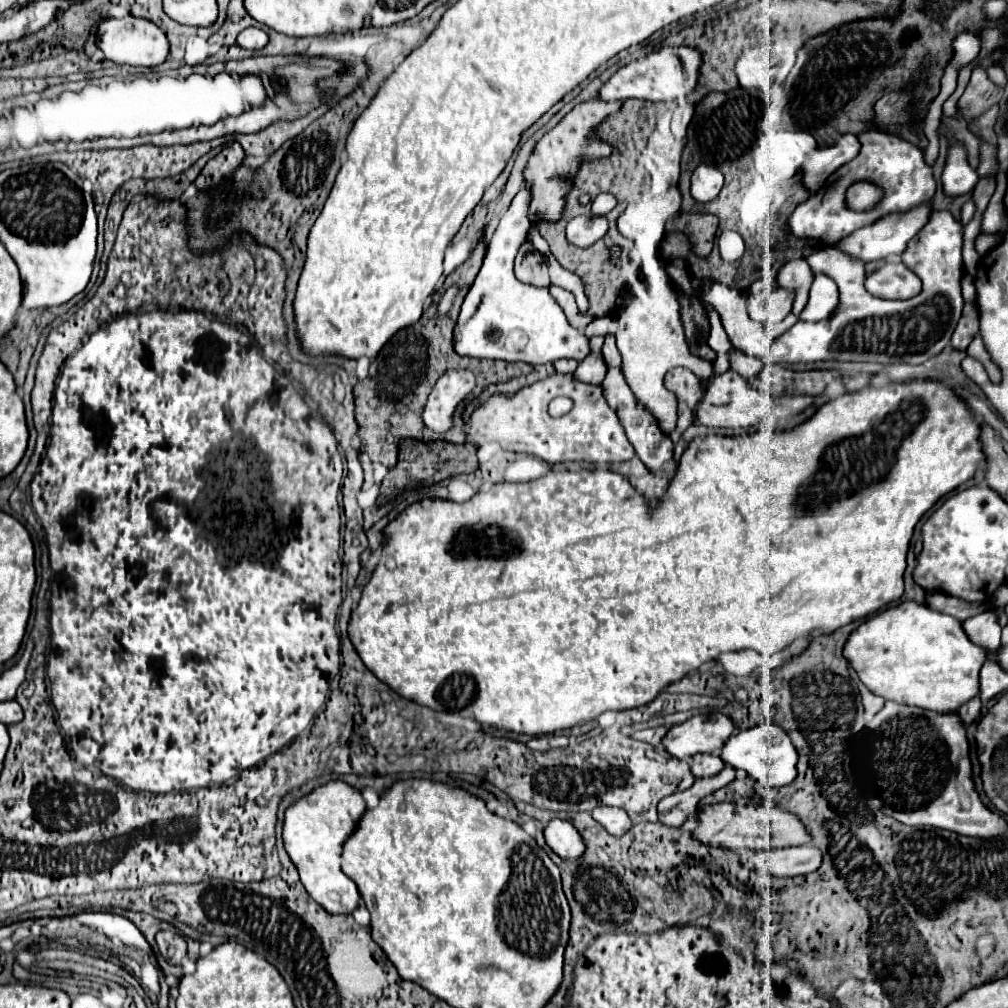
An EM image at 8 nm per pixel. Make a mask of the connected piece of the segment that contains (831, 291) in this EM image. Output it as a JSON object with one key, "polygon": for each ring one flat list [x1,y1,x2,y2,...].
{"polygon":[[815,275,815,281,809,291,809,303,805,311,799,315,803,321,821,321,829,317,839,301,839,291,833,279,827,275]]}

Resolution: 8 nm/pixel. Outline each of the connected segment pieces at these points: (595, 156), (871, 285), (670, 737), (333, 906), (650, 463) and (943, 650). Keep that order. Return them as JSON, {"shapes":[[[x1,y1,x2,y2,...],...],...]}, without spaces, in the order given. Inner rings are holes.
{"shapes":[[[597,97,583,101,537,141,523,171,523,187,529,185,529,191,533,193,533,201,529,203,529,221,533,227,537,227,541,217,545,217,545,221,557,221,557,217,561,217,565,197,569,189,573,189,573,177,583,163,605,159,615,151,611,143,597,141,597,137,593,137,593,129,597,129,597,125,601,125,601,121,605,121,609,115,617,113,621,105,623,101,597,101]],[[885,263,865,279,865,287,881,299,911,299,921,293,921,279,903,263]],[[723,713,695,715,667,731,661,745,679,759,689,759,697,753,719,755,727,737,735,733,735,725]],[[331,781,325,787,315,789,309,797,303,797,297,805,291,805,285,812,283,841,285,849,299,869,301,883,305,885,311,899,315,899,327,913,351,915,359,907,359,889,343,873,339,853,343,843,357,829,357,821,365,815,367,805,361,793,343,781],[295,809,301,809,301,817,295,817]],[[609,367,607,377,603,379,601,387,603,387,603,393,605,393,607,403,617,411,617,415,619,415,623,427,625,427,625,433,627,433,629,441,633,443,635,451,637,451,637,457,645,463,645,467,647,467,651,473,661,471,663,465,673,459,673,441,671,441,665,433,659,431,655,417,653,417,651,413,643,411,643,409,635,403,635,397,633,397,633,393,631,393,631,389,629,389,629,385,627,385,627,381,625,381,625,377,623,377,623,373,621,373,619,367]],[[903,601,895,609,881,611,863,621,853,631,853,635,849,635,843,655,869,691,881,695,887,701,897,701,901,705,917,705,935,713,957,713,963,703,977,697,979,671,987,661,985,649,971,643,957,619,939,613,927,605,919,605,915,601]]]}

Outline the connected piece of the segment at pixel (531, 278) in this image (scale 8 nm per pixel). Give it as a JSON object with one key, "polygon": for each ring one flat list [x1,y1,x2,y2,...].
{"polygon":[[525,241,525,245,521,245,521,249,515,257,515,277,519,281,531,283,531,285,545,285,545,279,549,279,547,267,543,267,543,263,541,263,541,255,529,241]]}

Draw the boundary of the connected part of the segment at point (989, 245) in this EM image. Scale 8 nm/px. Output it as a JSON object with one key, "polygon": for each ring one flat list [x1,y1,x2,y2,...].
{"polygon":[[979,233,975,239,975,249,979,255,985,255,989,249,993,249,997,241,1001,241,999,233]]}

